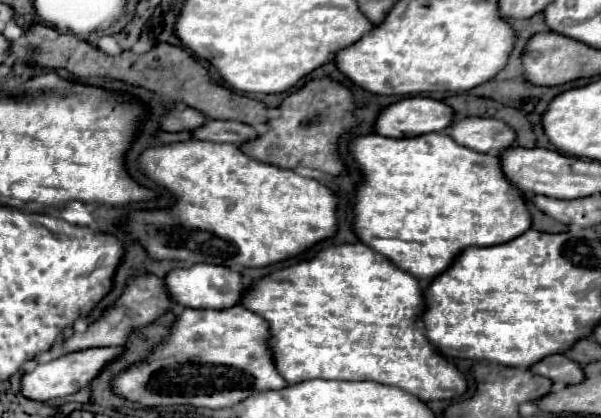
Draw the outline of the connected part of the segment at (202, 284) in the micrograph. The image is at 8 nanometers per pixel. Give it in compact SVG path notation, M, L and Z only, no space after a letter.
M193 264L189 268L173 268L163 278L167 296L181 308L215 308L223 310L229 306L235 306L241 298L241 290L245 288L241 284L241 274L231 272L223 266L215 264Z

